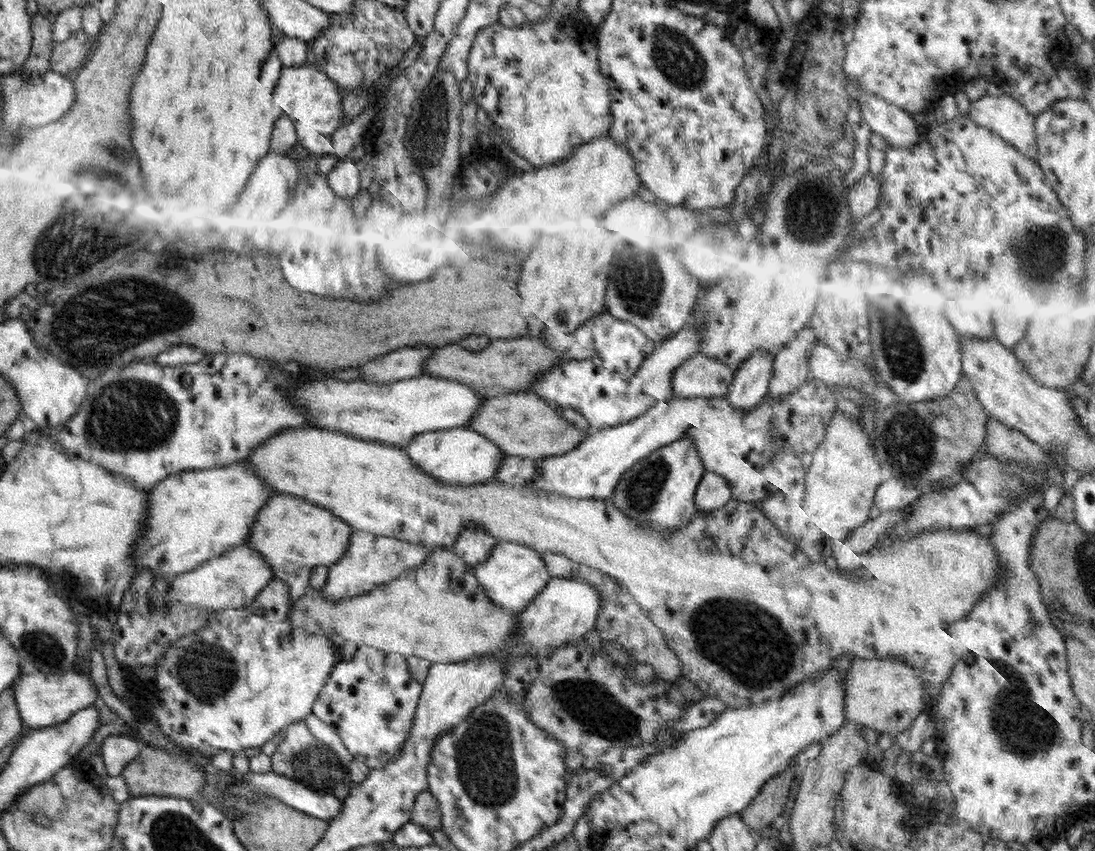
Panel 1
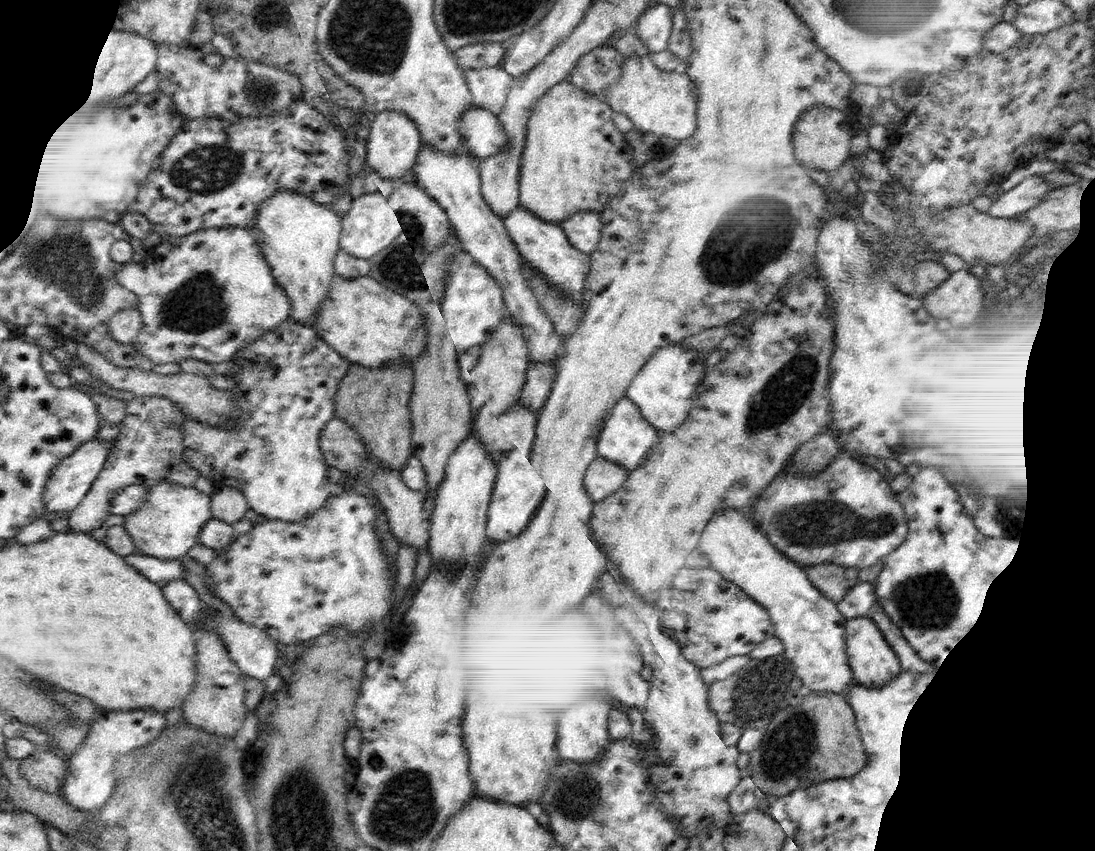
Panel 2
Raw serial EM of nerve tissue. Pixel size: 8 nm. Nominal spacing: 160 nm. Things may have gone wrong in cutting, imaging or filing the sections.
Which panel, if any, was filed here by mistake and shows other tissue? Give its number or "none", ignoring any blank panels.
none

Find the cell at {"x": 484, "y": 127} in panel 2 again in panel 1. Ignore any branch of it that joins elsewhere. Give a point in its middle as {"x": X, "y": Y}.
{"x": 750, "y": 385}

